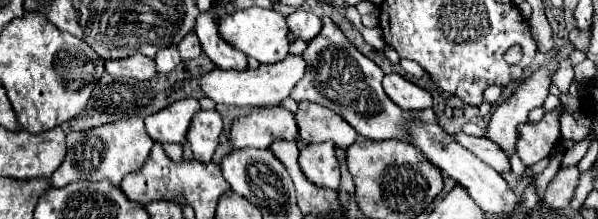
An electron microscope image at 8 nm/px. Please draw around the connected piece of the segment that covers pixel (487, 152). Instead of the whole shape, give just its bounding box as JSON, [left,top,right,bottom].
[454,132,510,174]

